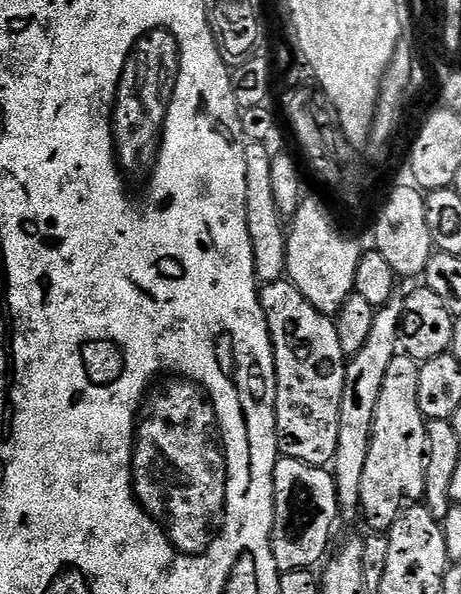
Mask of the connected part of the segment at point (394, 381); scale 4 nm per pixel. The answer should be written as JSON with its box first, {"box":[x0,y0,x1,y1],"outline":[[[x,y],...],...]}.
{"box":[360,352,428,532],"outline":[[[399,352],[394,355],[392,364],[388,364],[388,373],[384,375],[384,388],[380,388],[380,400],[376,402],[376,416],[374,417],[374,427],[372,428],[372,436],[370,437],[370,448],[368,450],[368,464],[364,466],[364,480],[360,484],[360,500],[362,505],[360,507],[361,517],[366,517],[366,522],[374,532],[389,532],[396,524],[396,520],[400,517],[407,506],[413,506],[421,503],[426,496],[426,459],[428,457],[428,436],[426,435],[426,428],[428,419],[426,419],[420,412],[420,376],[418,375],[420,363],[414,358],[409,358],[405,352]]]}

